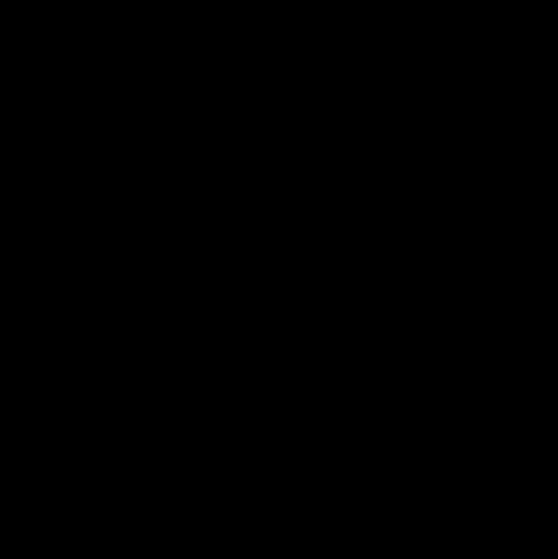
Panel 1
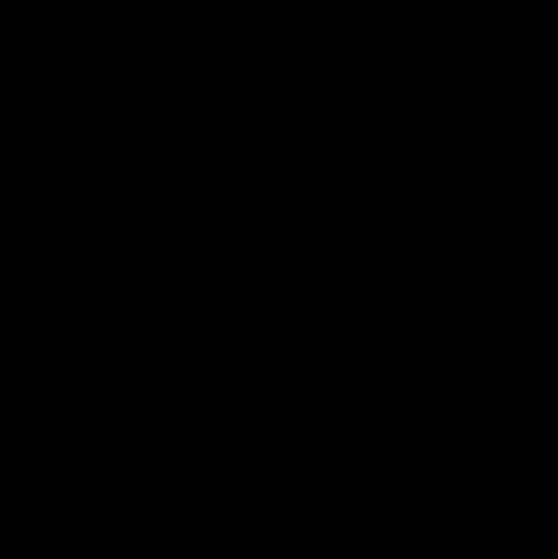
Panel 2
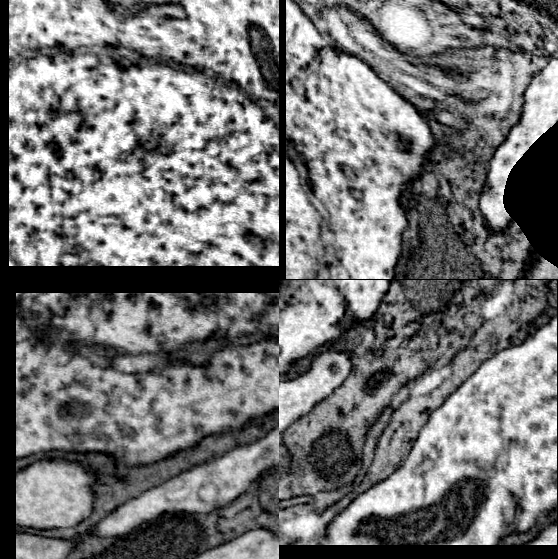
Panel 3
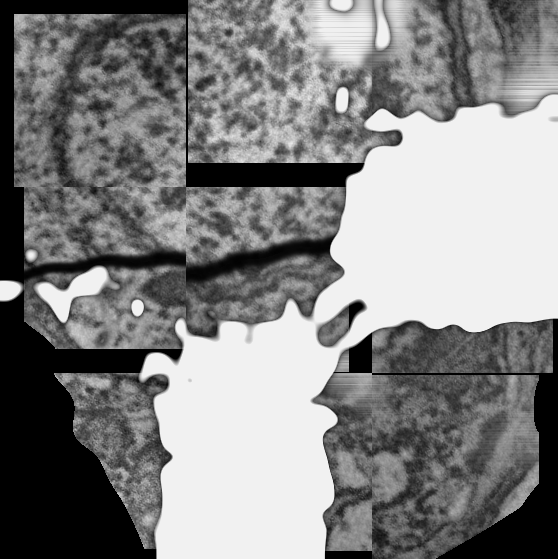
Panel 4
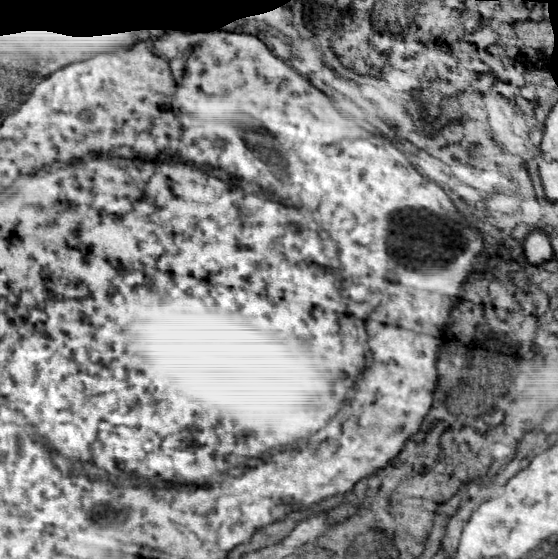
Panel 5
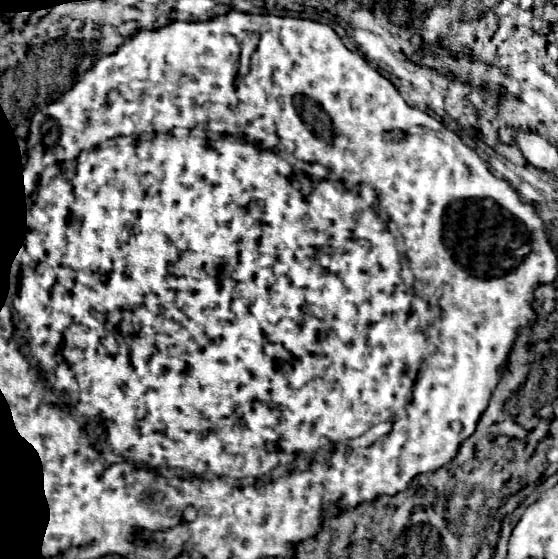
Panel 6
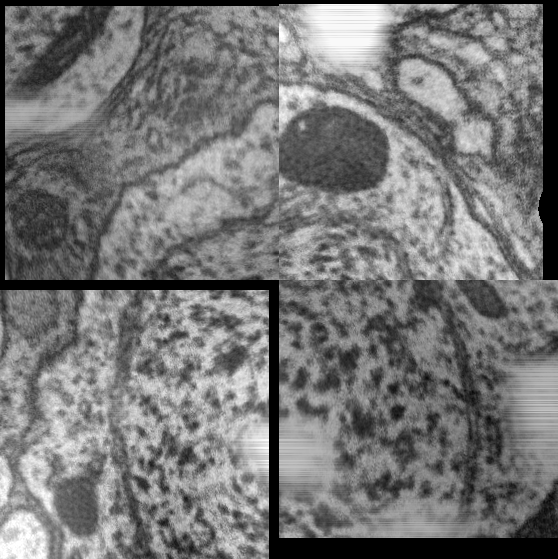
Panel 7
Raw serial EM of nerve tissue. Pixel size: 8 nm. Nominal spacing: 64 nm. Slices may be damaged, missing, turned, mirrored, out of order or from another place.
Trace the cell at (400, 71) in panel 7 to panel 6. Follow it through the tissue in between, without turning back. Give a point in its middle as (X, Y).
(540, 155)

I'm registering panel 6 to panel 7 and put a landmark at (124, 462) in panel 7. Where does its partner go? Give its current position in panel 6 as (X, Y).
(191, 481)

